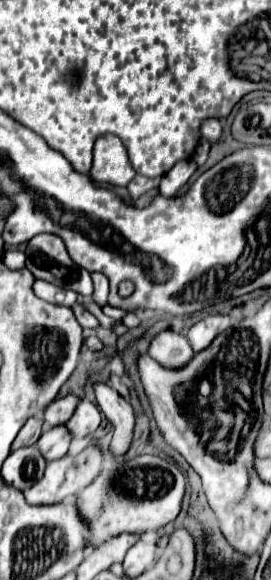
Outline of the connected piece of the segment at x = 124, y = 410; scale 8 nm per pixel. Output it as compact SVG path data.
M97 383L93 385L93 389L103 415L107 417L107 421L113 425L113 431L115 431L109 443L109 451L115 457L123 457L129 451L131 439L133 439L133 429L135 429L133 407L115 389L111 389L105 383Z

